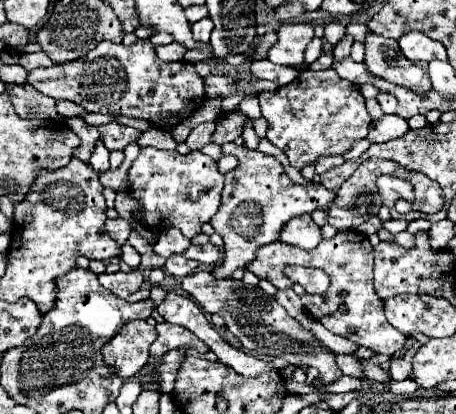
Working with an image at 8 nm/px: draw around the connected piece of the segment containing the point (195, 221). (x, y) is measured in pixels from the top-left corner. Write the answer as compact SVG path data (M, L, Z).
M140 148L138 158L130 168L130 196L142 204L144 224L150 230L162 230L166 226L180 228L182 234L192 240L200 234L204 222L210 222L220 208L224 188L224 174L218 172L218 162L202 152L188 152L186 156L176 150Z

